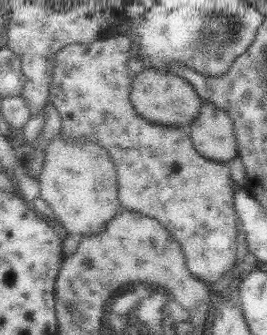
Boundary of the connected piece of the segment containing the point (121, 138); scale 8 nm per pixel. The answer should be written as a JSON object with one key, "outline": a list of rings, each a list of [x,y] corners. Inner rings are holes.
{"outline":[[[123,33],[88,44],[72,43],[58,53],[51,104],[62,116],[65,139],[83,137],[106,147],[118,167],[120,198],[127,210],[159,219],[184,247],[190,270],[203,282],[217,283],[237,263],[237,207],[233,173],[226,162],[208,158],[194,144],[189,127],[152,122],[141,115],[132,99],[135,77],[129,75],[131,49],[135,39]]]}

